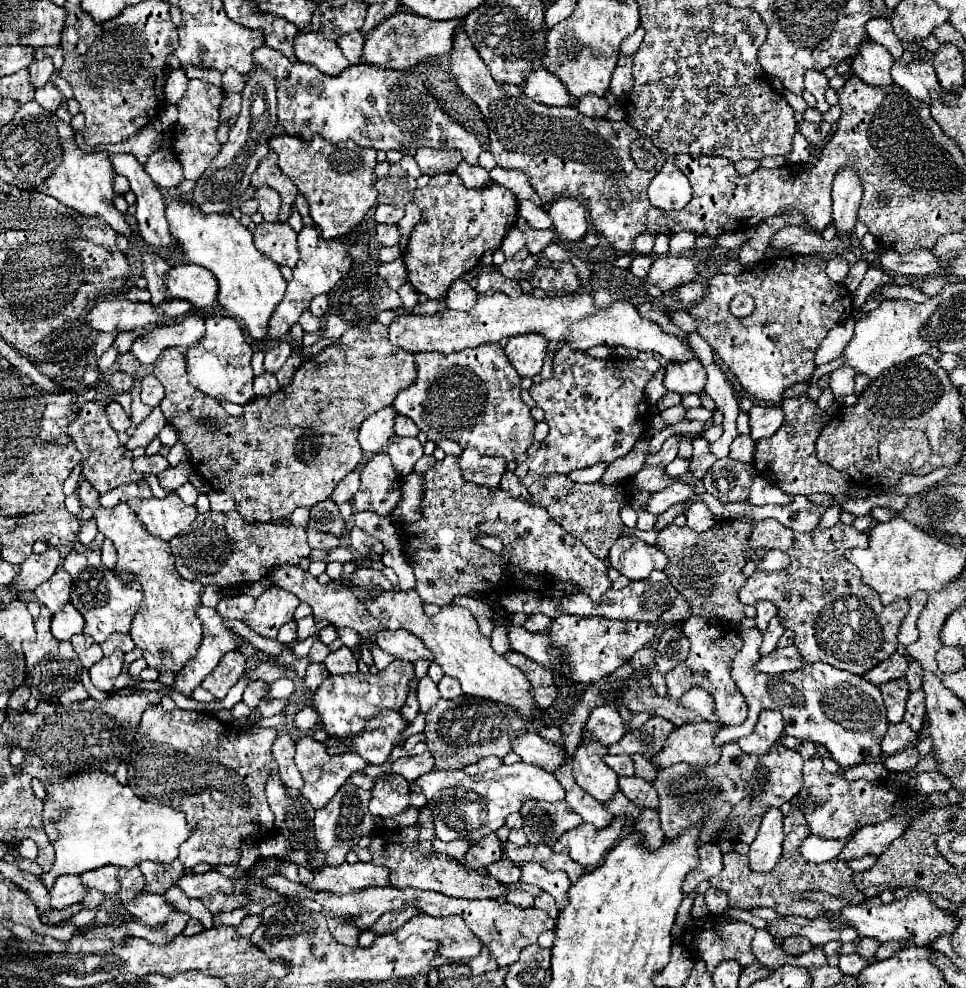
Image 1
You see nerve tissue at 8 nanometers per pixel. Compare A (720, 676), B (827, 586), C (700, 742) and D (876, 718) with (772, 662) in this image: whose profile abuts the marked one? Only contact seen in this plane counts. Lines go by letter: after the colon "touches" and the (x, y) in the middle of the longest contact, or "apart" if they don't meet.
A: apart
B: touches (799, 654)
C: apart
D: touches (773, 673)

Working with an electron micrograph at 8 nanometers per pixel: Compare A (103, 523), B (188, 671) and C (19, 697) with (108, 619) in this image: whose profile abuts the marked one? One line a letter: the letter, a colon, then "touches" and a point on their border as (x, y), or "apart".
A: touches (141, 590)
B: apart
C: apart

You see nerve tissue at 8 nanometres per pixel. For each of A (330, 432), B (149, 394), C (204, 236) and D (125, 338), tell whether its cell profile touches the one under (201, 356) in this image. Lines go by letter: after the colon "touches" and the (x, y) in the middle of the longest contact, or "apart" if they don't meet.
A: touches (192, 383)
B: apart
C: touches (243, 329)
D: apart

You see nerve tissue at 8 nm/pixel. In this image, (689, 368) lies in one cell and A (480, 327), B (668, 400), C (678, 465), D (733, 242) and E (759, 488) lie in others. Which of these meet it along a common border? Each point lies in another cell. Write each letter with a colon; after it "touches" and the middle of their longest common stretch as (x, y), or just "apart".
A: touches (682, 362)
B: touches (675, 392)
C: apart
D: apart
E: apart

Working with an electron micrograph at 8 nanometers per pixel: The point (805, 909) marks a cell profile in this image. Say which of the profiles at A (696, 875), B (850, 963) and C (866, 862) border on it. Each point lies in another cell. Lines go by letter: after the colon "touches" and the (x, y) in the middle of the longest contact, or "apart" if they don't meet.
A: touches (720, 870)
B: apart
C: touches (850, 867)

